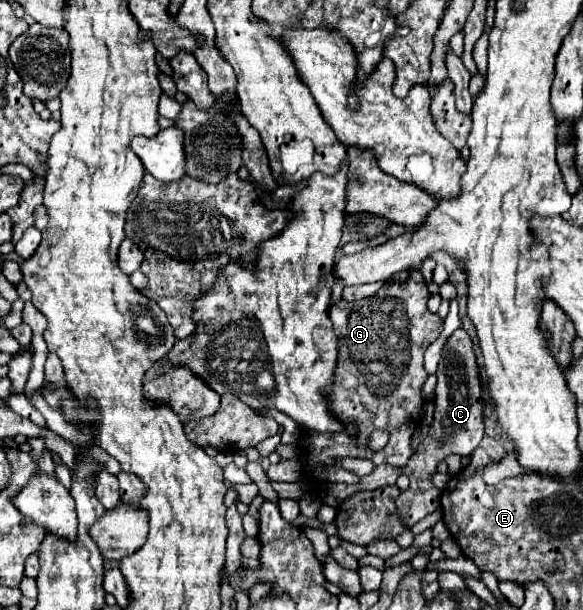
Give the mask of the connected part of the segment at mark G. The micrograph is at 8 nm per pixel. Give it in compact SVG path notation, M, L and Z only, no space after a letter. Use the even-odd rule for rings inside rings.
M410 270L408 280L398 282L386 282L380 292L366 300L346 302L338 300L338 304L330 306L330 320L334 324L334 332L338 336L338 366L334 376L334 388L330 390L330 408L336 412L340 420L350 420L358 426L358 436L350 438L346 434L316 434L310 432L310 450L304 456L304 460L310 466L318 464L332 464L330 458L338 456L350 456L350 458L368 458L374 464L392 464L392 466L404 466L408 458L412 456L410 438L420 424L422 418L422 384L426 382L428 374L422 366L426 348L440 336L442 332L442 318L438 314L432 314L426 308L426 302L430 298L428 284L424 276L418 270ZM374 430L386 430L390 434L390 442L382 450L372 450L368 446L368 438Z

